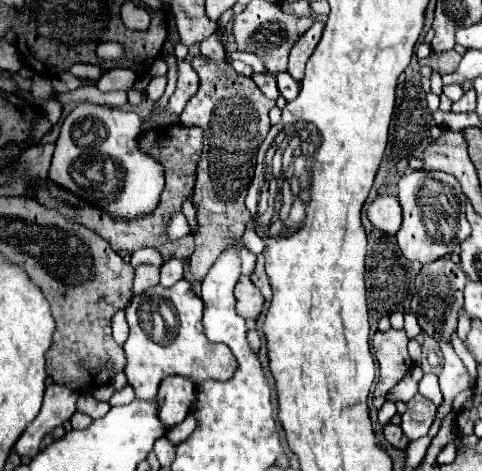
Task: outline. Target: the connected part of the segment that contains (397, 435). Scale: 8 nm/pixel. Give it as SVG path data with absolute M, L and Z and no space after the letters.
M386 424L386 428L384 428L384 436L386 436L386 440L388 440L394 448L398 448L398 450L406 450L406 446L408 446L408 438L404 436L404 432L402 432L400 426Z

